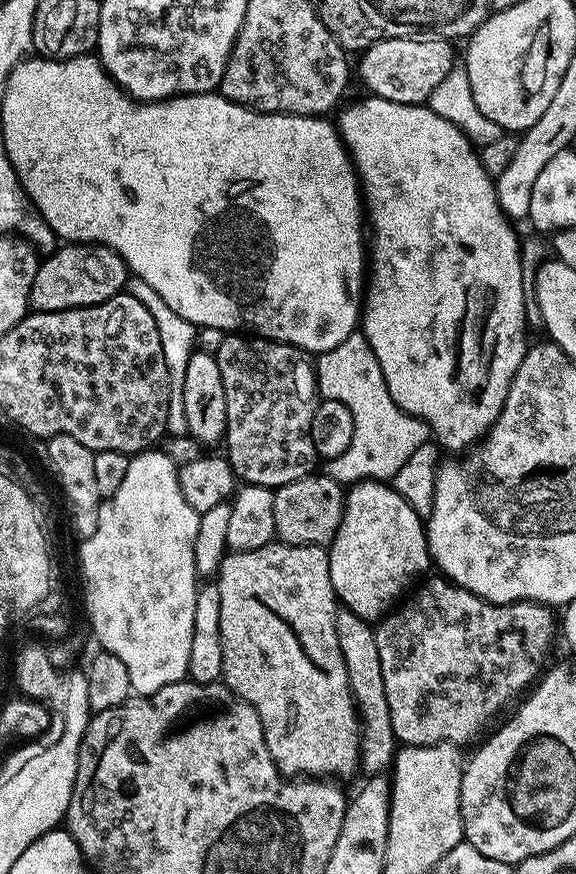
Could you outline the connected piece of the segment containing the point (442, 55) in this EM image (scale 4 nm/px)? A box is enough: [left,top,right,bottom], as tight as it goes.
[359,36,458,104]

